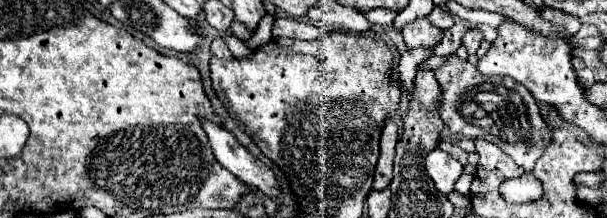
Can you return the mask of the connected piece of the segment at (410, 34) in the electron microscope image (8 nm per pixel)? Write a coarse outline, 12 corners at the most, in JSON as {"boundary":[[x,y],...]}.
{"boundary":[[427,18],[403,26],[403,38],[411,50],[437,46],[443,30]]}

